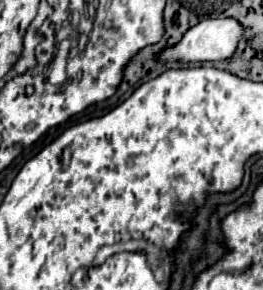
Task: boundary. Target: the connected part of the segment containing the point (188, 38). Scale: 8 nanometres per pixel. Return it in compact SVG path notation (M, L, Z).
M211 18L191 26L179 44L157 52L159 62L215 62L231 58L243 30L233 18Z

